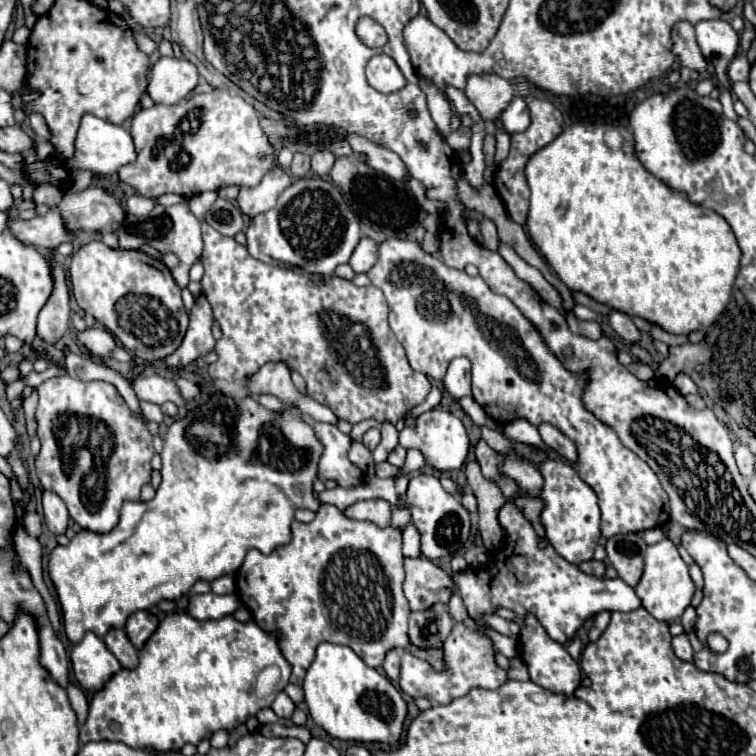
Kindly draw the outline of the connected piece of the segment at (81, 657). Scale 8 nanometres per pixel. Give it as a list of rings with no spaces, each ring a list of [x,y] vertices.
[[[88,632],[82,642],[74,644],[70,662],[72,662],[72,672],[76,682],[82,686],[82,690],[90,694],[96,694],[98,690],[102,690],[102,686],[118,670],[122,670],[120,662],[106,648],[104,640],[92,632]]]

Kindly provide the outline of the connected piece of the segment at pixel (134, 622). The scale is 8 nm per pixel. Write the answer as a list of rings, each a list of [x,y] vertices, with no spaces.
[[[140,610],[128,618],[124,630],[126,630],[130,642],[134,644],[134,648],[140,650],[146,644],[146,638],[150,638],[150,634],[154,634],[156,628],[158,628],[158,618],[150,612]]]

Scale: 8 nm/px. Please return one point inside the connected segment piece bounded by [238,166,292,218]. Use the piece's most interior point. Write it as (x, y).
(253, 201)

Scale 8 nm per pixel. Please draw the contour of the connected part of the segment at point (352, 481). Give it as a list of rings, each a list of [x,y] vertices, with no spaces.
[[[308,420],[316,438],[322,442],[324,452],[318,462],[318,478],[334,480],[342,488],[354,488],[364,480],[364,472],[348,460],[350,436],[342,434],[334,424]]]

